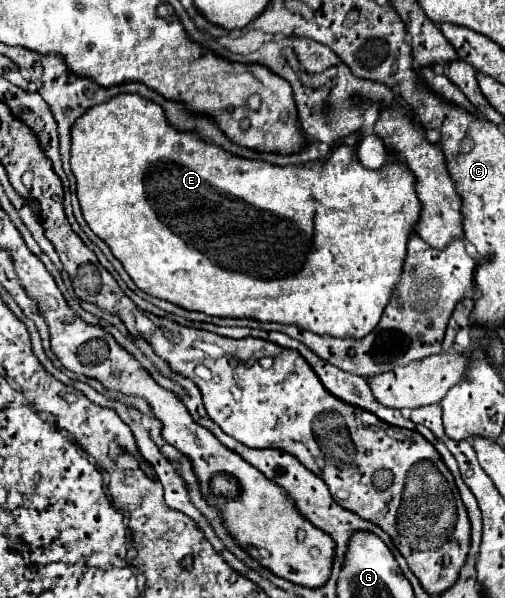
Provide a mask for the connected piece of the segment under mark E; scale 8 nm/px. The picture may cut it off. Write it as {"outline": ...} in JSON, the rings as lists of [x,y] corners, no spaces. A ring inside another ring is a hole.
{"outline":[[[117,94],[113,96],[109,102],[105,104],[97,104],[93,108],[89,108],[81,118],[75,120],[73,128],[71,128],[71,172],[77,180],[77,198],[79,198],[79,204],[81,204],[81,210],[83,210],[83,218],[85,222],[89,224],[89,228],[111,248],[113,256],[123,264],[123,268],[127,270],[127,274],[133,278],[133,282],[137,284],[137,288],[141,288],[143,292],[151,294],[151,296],[157,296],[157,298],[163,298],[171,304],[177,304],[185,310],[195,310],[195,312],[205,312],[209,316],[229,316],[229,318],[253,318],[253,320],[261,320],[261,322],[279,322],[279,324],[297,324],[301,326],[303,330],[309,330],[309,332],[315,332],[315,334],[333,334],[333,336],[339,336],[339,338],[345,338],[345,336],[351,336],[351,338],[363,338],[367,336],[379,322],[389,298],[391,298],[391,290],[393,286],[399,282],[399,276],[401,276],[401,270],[403,270],[403,258],[405,258],[405,250],[407,250],[407,240],[409,236],[413,234],[413,222],[417,220],[417,210],[419,210],[419,202],[417,202],[417,194],[413,194],[413,178],[409,178],[409,170],[393,170],[393,166],[389,166],[389,162],[381,168],[381,170],[367,170],[359,164],[357,156],[355,156],[355,146],[339,146],[333,150],[333,154],[329,156],[329,160],[323,160],[323,162],[313,162],[313,164],[305,164],[305,166],[271,166],[267,162],[257,162],[257,160],[243,160],[243,158],[233,158],[229,152],[225,152],[223,148],[219,146],[211,146],[211,144],[205,144],[201,142],[195,134],[191,132],[177,132],[175,128],[171,128],[167,122],[165,122],[165,112],[159,104],[147,100],[147,98],[141,98],[137,94]]]}

